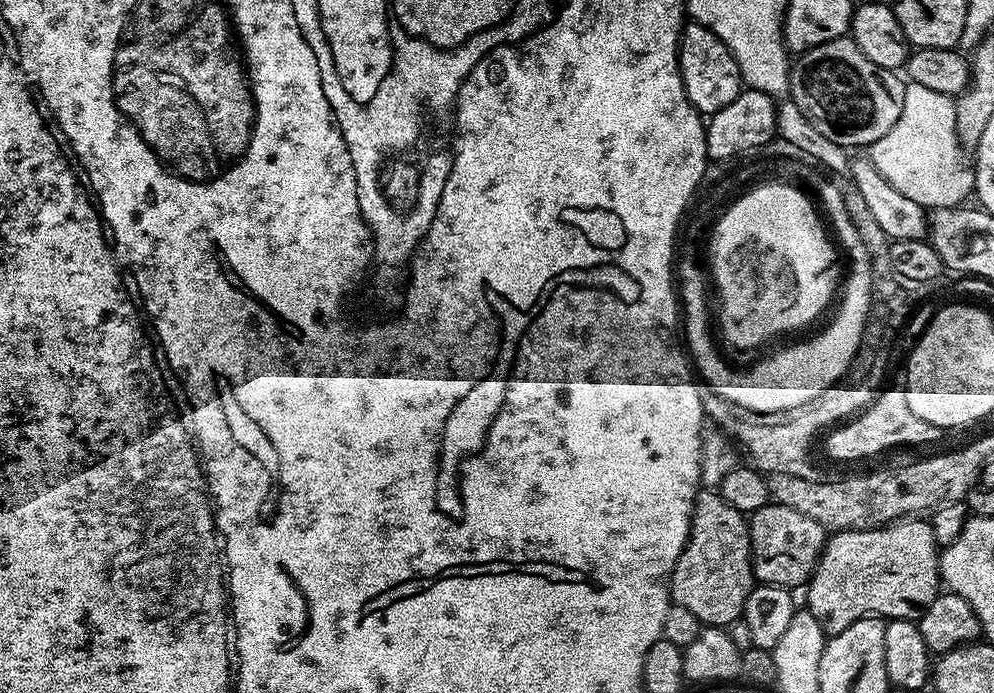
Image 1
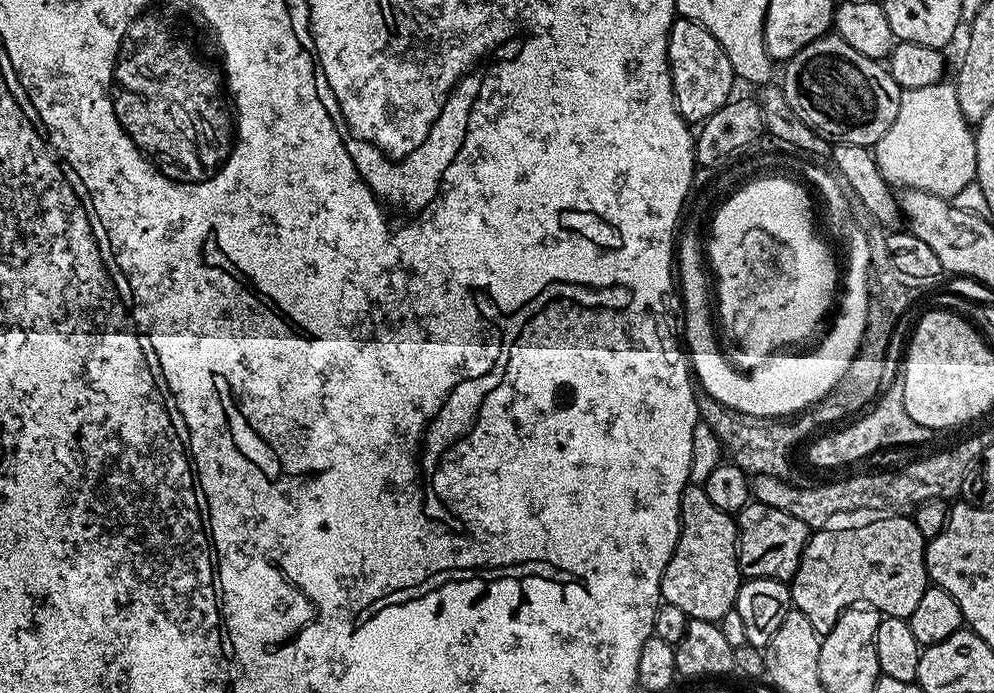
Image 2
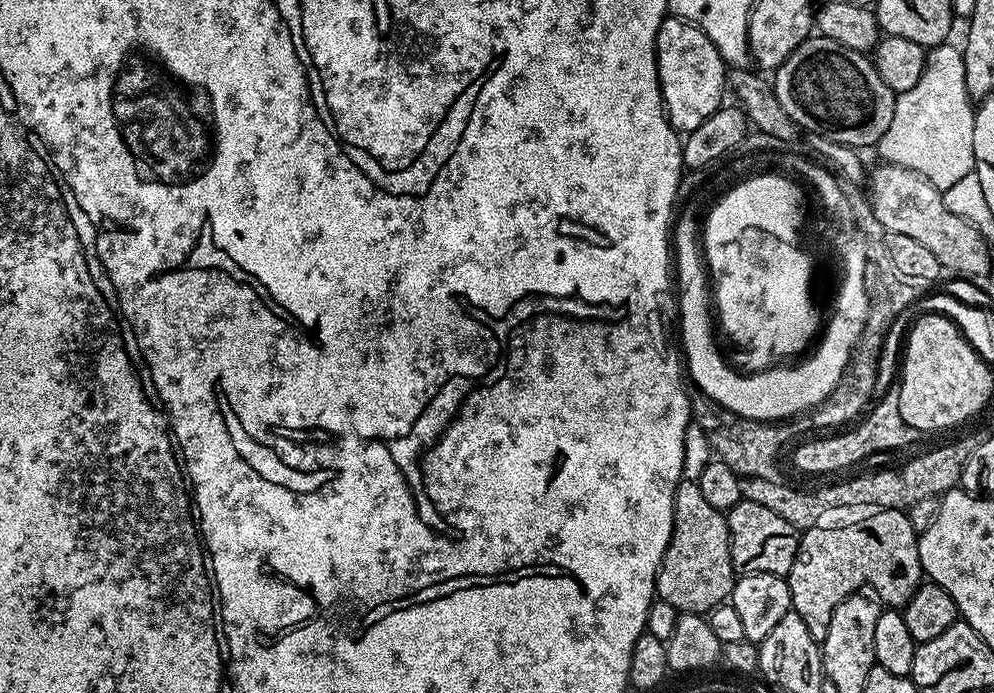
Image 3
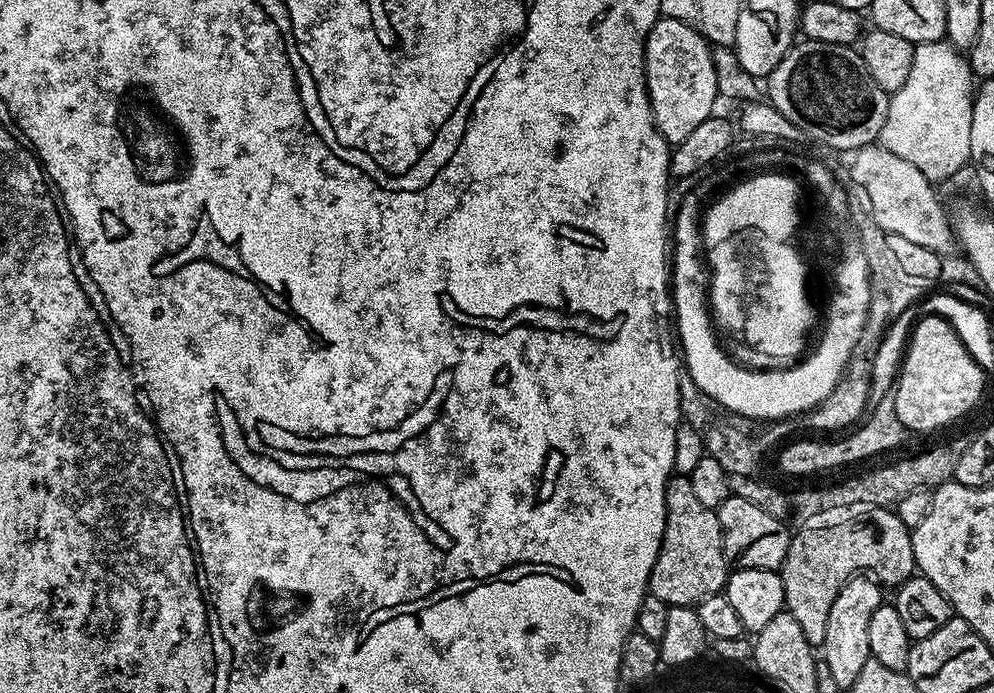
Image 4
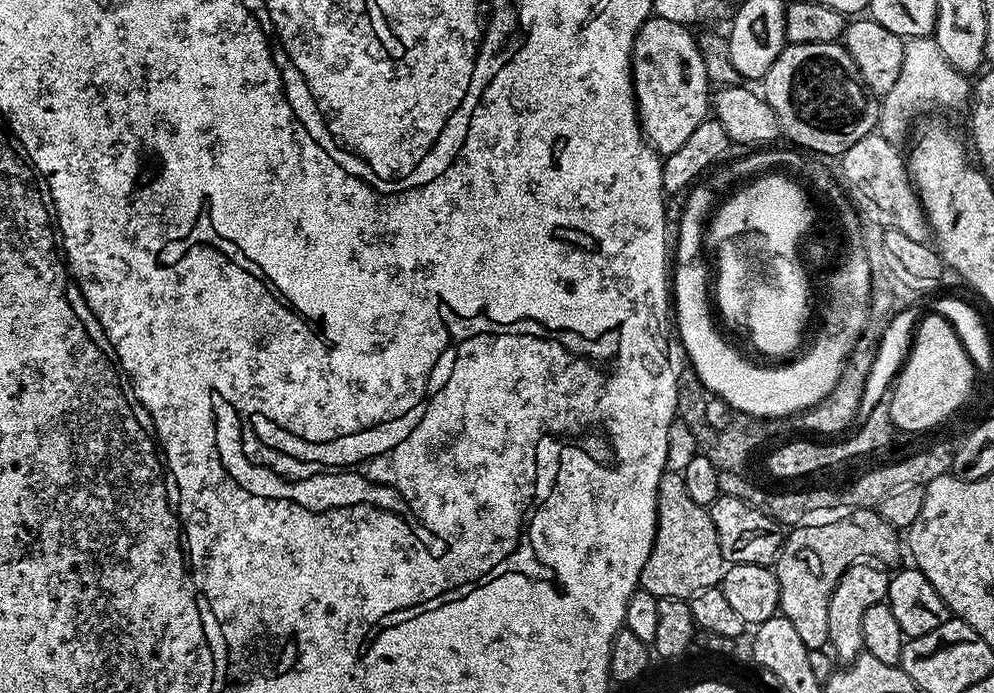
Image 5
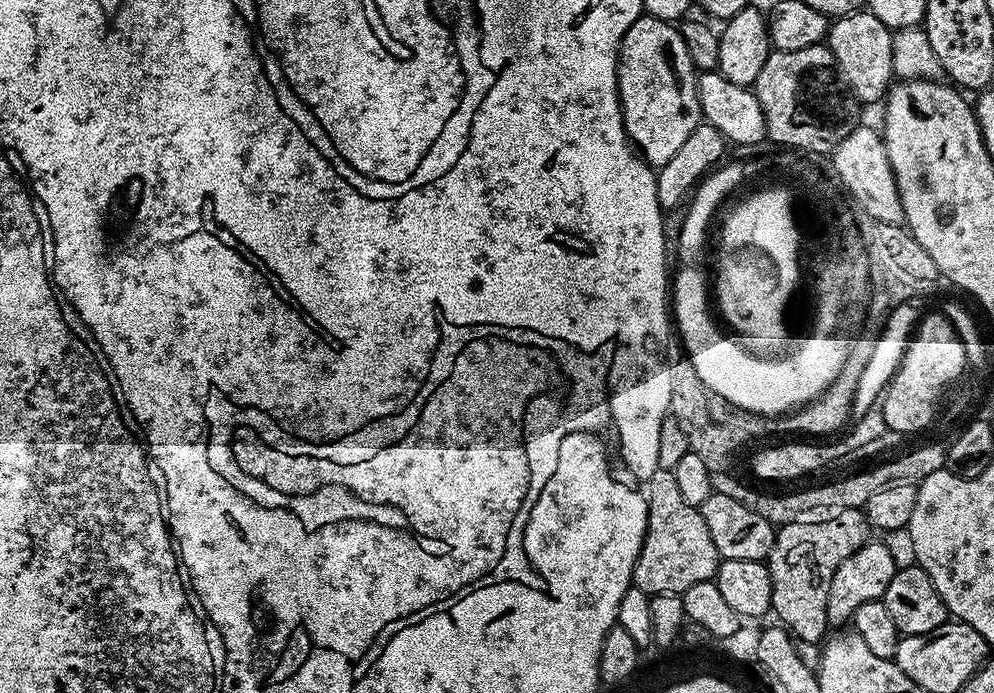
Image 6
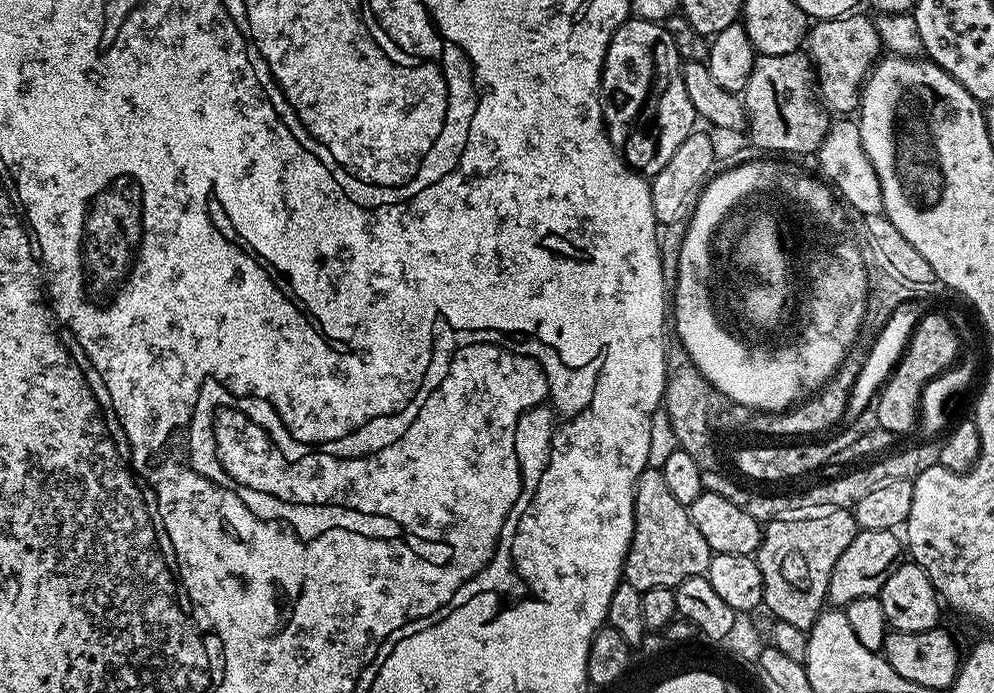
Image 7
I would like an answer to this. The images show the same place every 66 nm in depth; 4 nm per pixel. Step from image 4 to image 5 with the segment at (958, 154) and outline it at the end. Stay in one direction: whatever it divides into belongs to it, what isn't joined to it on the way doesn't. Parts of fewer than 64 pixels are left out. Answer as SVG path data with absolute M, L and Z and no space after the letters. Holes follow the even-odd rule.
M914 36L904 41L902 54L902 70L898 73L898 82L879 101L880 123L879 135L887 140L900 142L908 132L912 119L919 112L928 112L931 108L960 108L969 103L970 80L965 73L954 70L950 62L946 62L946 54L938 50L932 36Z

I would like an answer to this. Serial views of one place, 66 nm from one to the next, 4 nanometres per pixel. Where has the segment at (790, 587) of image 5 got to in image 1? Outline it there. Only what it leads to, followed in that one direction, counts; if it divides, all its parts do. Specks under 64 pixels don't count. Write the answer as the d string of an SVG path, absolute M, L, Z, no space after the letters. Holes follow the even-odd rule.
M901 518L882 528L832 532L825 539L824 549L812 577L808 579L806 610L818 618L825 637L837 636L856 620L864 616L879 616L888 620L915 620L942 591L940 579L940 553L932 525L924 518Z

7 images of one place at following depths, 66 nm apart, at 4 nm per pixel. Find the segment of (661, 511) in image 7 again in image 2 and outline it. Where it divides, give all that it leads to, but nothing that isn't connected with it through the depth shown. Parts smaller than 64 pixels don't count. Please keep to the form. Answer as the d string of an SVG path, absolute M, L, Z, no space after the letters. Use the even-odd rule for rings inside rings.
M689 483L680 495L680 537L660 583L663 603L678 606L693 620L718 622L735 609L741 583L733 513L718 510L701 485Z

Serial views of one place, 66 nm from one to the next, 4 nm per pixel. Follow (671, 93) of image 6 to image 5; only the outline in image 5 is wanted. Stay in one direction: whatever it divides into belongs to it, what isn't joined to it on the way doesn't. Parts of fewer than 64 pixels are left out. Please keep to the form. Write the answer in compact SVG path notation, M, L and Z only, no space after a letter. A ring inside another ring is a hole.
M655 14L638 30L632 47L632 91L636 93L636 111L640 114L640 131L644 133L645 141L648 141L663 157L668 156L698 126L710 116L710 81L706 74L706 65L702 63L702 54L696 45L696 36L688 33L683 23L670 18L662 18Z

